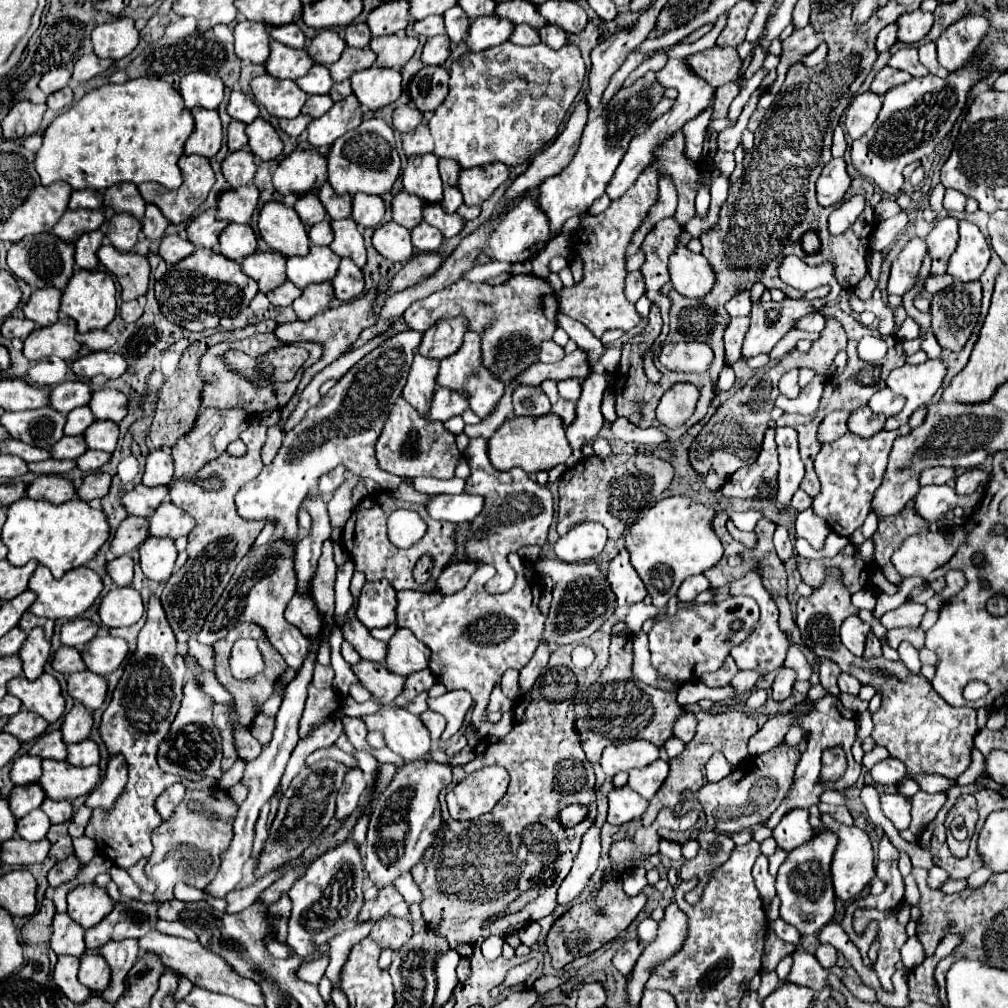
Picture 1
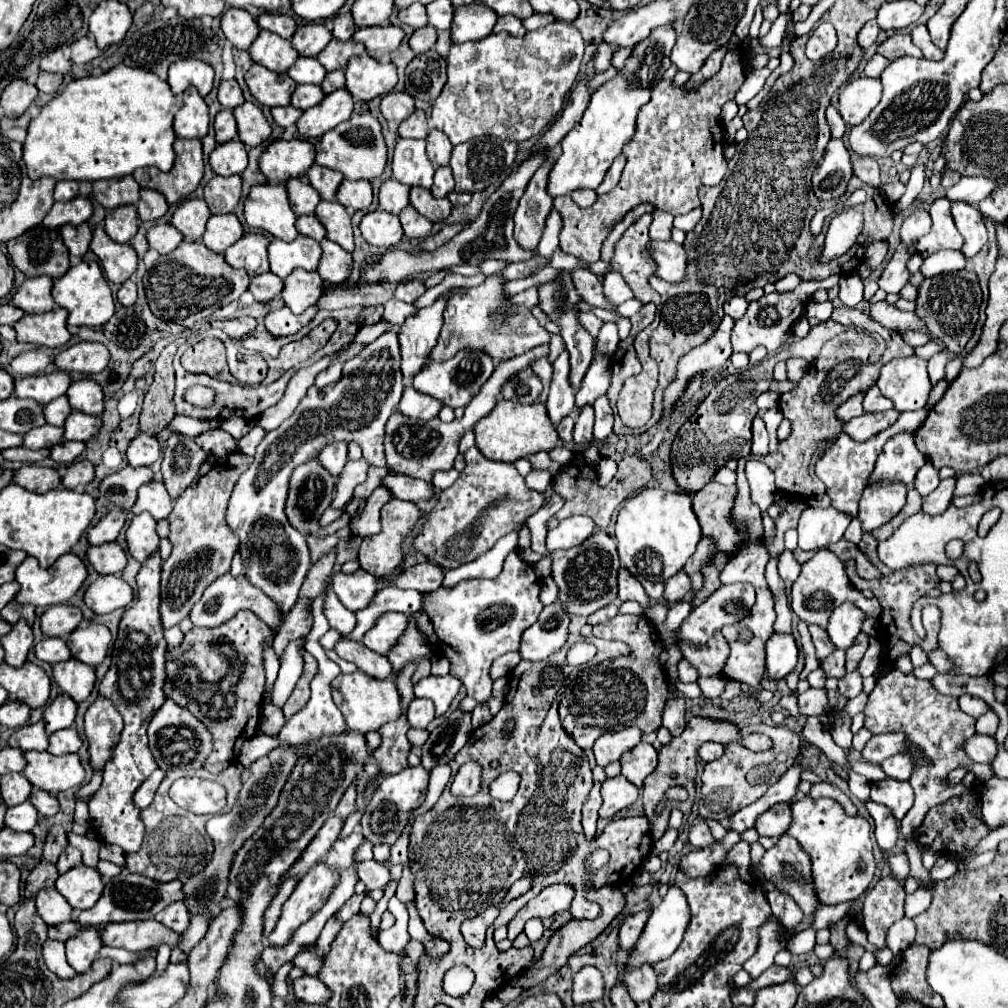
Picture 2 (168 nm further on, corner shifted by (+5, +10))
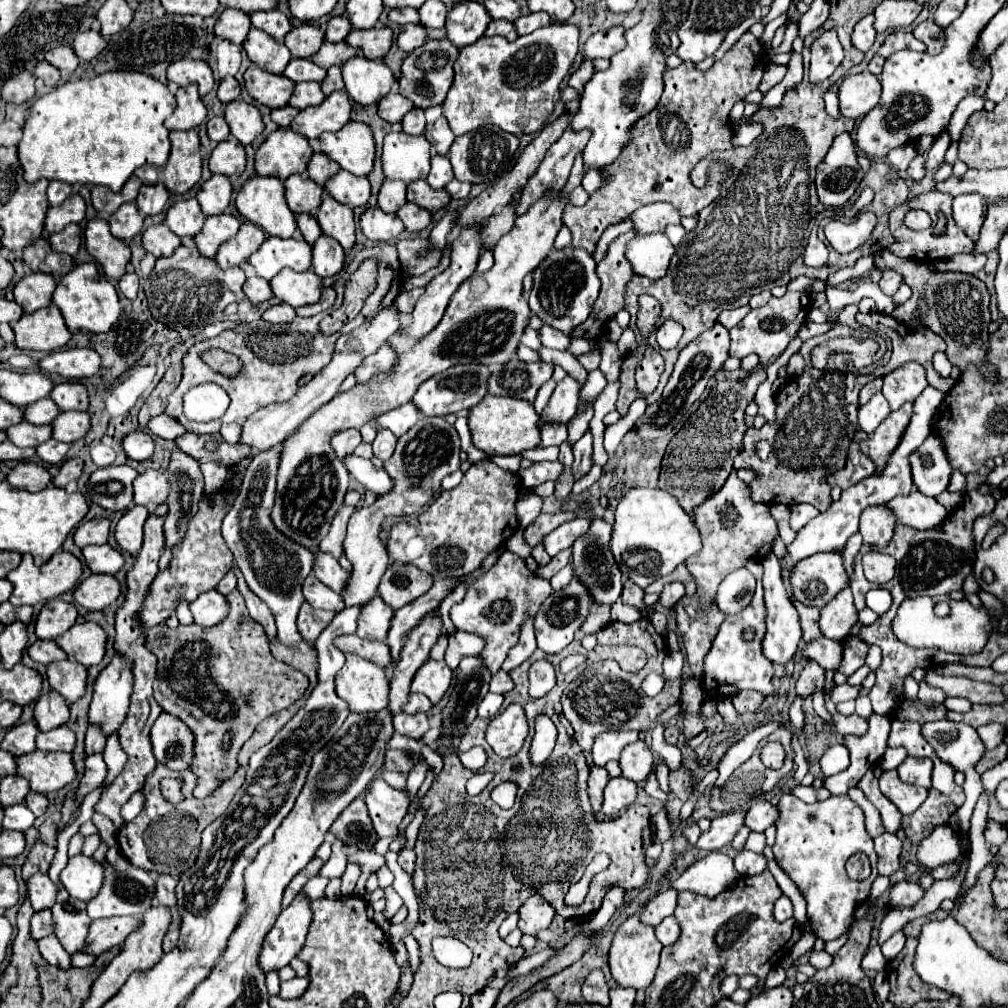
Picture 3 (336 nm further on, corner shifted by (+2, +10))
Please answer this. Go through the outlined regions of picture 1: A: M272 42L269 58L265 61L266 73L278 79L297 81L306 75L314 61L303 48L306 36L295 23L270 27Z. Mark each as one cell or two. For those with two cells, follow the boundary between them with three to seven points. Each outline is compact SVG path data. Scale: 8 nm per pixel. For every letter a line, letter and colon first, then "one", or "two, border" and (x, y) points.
A: two, border (272, 41), (276, 40), (291, 47), (303, 48)

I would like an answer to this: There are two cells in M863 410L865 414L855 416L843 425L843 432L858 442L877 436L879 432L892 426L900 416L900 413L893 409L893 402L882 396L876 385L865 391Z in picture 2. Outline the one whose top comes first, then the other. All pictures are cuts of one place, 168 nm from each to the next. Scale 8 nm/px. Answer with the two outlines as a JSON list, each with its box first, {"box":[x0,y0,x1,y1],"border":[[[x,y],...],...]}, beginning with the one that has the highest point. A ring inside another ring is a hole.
[{"box":[863,385,893,413],"border":[[[876,385],[865,391],[863,400],[864,413],[885,412],[885,410],[893,409],[893,402],[882,396],[880,389]]]},{"box":[843,409,900,442],"border":[[[896,409],[861,414],[846,421],[843,425],[843,432],[858,442],[864,442],[892,426],[899,416],[900,413]]]}]

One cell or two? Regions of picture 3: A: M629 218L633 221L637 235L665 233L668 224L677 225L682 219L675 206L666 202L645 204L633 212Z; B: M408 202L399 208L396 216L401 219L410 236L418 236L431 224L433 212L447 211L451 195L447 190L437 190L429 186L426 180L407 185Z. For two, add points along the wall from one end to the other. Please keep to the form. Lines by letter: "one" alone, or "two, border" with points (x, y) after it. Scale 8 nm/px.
A: one
B: two, border (408, 201), (424, 207), (431, 214)

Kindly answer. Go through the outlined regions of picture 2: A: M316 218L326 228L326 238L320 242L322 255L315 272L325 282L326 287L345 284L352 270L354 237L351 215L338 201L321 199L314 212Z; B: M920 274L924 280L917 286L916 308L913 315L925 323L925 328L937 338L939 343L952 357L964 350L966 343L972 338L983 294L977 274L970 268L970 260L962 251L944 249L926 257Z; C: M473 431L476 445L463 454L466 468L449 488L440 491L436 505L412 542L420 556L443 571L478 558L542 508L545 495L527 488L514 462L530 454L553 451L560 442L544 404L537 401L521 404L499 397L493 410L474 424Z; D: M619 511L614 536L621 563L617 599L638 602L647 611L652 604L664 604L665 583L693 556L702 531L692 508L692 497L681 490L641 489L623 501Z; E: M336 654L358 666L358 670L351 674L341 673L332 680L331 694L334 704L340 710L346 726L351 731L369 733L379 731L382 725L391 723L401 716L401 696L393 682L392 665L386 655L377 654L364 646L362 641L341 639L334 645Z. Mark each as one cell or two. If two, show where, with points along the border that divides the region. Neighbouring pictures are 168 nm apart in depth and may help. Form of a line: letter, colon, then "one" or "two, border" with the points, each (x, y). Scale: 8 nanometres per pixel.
A: two, border (325, 238), (337, 243), (350, 253)
B: two, border (969, 268), (946, 272), (924, 277)
C: two, border (476, 445), (477, 449), (485, 457), (513, 463)
D: two, border (621, 567), (625, 567), (643, 587), (652, 603)
E: two, border (358, 669), (367, 675), (372, 675), (379, 679), (393, 676)

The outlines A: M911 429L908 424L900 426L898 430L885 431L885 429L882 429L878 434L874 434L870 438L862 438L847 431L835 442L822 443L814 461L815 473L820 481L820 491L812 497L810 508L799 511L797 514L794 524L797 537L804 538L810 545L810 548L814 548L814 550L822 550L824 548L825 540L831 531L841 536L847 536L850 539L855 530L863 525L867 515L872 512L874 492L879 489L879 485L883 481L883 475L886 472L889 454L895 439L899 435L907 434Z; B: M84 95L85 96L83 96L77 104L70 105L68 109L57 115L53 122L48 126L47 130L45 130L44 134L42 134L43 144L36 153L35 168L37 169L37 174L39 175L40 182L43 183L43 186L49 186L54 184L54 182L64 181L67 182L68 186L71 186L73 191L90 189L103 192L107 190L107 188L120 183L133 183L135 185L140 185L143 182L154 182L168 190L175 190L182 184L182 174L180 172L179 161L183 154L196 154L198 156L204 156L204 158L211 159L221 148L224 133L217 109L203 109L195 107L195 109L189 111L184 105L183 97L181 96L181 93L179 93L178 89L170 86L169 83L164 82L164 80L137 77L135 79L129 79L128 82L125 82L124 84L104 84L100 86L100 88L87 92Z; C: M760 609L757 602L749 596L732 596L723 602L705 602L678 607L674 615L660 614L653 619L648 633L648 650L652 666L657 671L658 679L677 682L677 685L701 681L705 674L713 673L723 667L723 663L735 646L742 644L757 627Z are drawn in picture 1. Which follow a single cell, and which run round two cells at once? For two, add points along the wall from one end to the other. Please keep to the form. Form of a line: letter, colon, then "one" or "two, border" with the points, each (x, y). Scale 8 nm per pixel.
A: two, border (810, 508), (827, 523), (831, 530)
B: two, border (190, 110), (194, 120), (194, 129), (184, 142), (184, 153)
C: one

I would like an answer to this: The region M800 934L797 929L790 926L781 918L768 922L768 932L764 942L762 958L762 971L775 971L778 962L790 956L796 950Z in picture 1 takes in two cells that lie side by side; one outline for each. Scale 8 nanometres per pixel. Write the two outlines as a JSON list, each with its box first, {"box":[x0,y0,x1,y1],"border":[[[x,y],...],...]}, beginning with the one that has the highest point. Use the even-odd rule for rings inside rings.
[{"box":[768,918,800,946],"border":[[[781,918],[768,922],[768,929],[771,929],[774,934],[777,935],[777,938],[780,938],[782,942],[788,942],[796,946],[800,940],[800,934],[797,929],[793,926],[790,926]]]},{"box":[762,929,796,971],"border":[[[768,929],[764,942],[762,971],[775,971],[778,962],[781,961],[782,958],[790,956],[795,950],[796,946],[793,946],[793,944],[789,944],[788,942],[782,942],[771,929]]]}]

